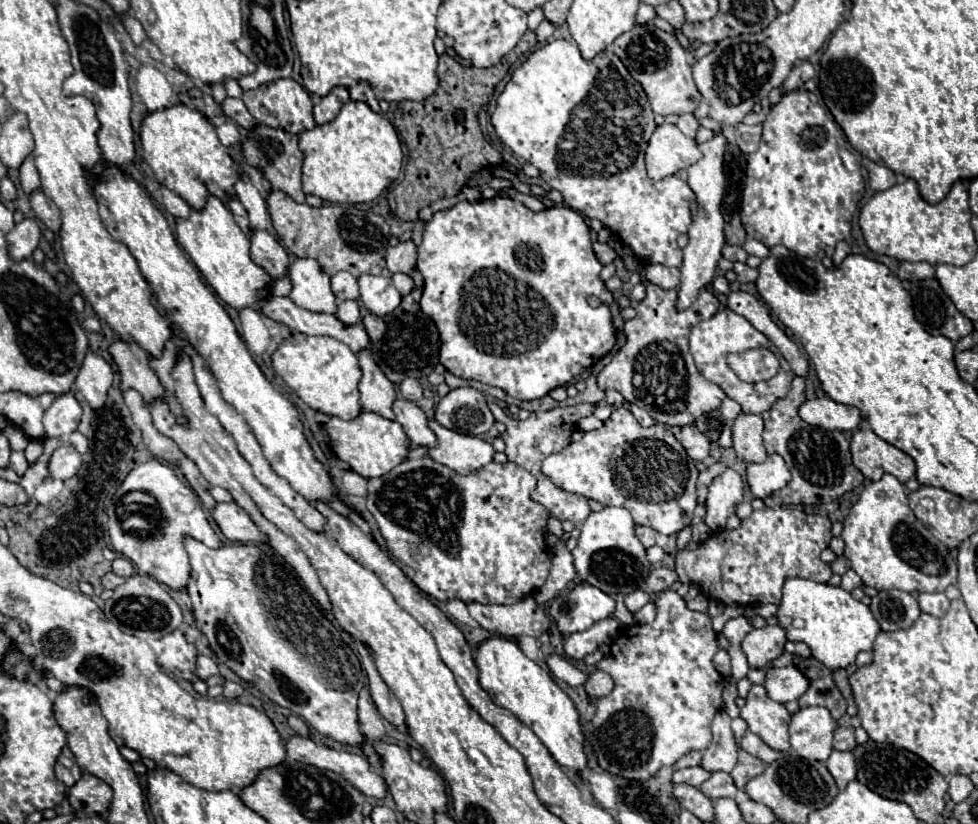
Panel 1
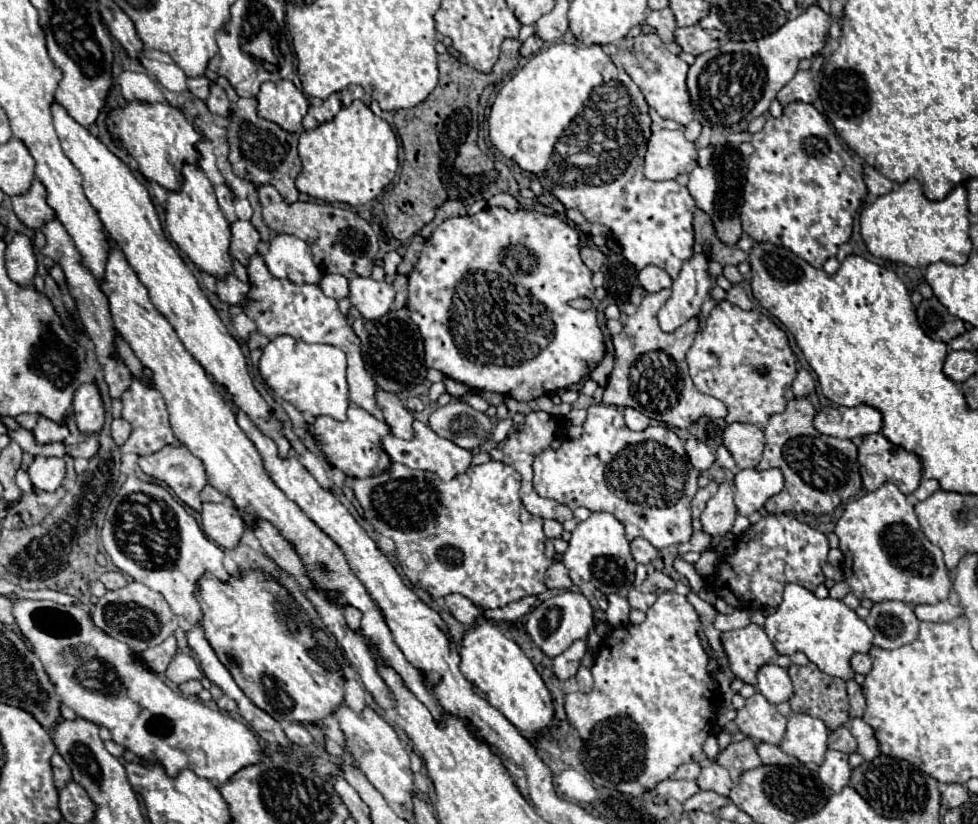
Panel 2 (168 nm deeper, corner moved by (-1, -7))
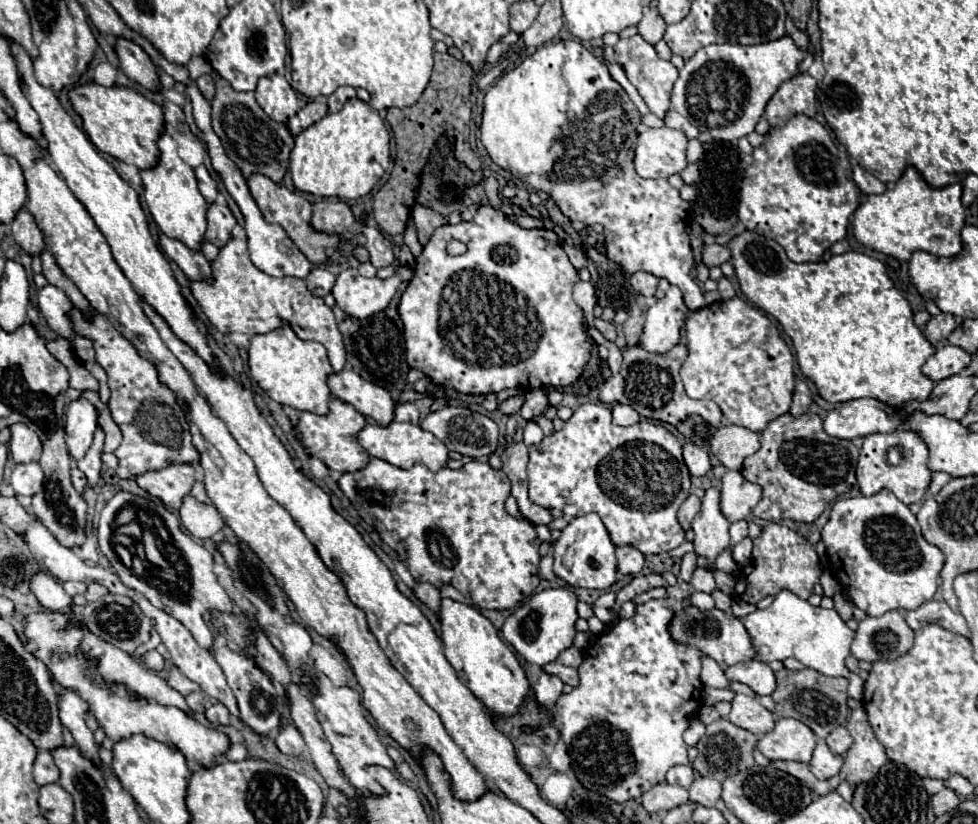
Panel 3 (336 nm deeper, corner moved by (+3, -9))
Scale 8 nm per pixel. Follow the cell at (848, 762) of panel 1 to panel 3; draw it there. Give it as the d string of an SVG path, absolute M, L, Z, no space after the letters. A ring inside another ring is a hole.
M818 741L812 761L810 761L810 769L818 779L830 779L834 775L838 775L842 767L842 755L832 753L824 741Z

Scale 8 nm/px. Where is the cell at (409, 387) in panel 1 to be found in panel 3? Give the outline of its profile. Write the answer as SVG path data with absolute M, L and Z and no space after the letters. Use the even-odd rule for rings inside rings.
M402 403L396 407L396 413L394 413L394 419L396 421L406 421L406 423L418 423L418 407L414 403Z

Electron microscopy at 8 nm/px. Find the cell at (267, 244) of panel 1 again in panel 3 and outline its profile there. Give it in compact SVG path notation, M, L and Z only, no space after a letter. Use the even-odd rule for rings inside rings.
M210 203L208 213L206 213L206 241L214 243L216 247L222 247L230 237L232 237L232 225L236 223L234 215L226 205Z

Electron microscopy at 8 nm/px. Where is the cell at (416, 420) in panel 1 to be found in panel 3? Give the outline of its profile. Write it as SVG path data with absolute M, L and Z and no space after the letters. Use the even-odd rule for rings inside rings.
M352 369L330 373L328 387L332 397L354 405L354 409L364 417L372 417L380 425L394 421L394 399L390 397L390 393L384 387L362 379Z

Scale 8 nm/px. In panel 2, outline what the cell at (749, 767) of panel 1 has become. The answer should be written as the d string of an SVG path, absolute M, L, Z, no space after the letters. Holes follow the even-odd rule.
M740 741L740 743L730 743L716 759L722 767L726 767L730 771L732 781L738 781L738 777L748 771L748 769L756 769L758 765L762 765L756 747L752 745L752 741Z

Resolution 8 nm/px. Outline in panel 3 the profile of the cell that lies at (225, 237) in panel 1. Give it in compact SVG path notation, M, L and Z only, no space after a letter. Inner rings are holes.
M162 133L158 137L158 149L160 149L158 163L150 169L140 171L142 185L144 185L144 197L146 197L146 205L154 217L156 225L160 227L160 231L168 237L182 241L186 247L198 251L200 241L204 241L208 203L202 199L200 191L198 191L198 183L194 179L192 167L186 165L178 157L176 147L178 147L176 141L168 133Z

